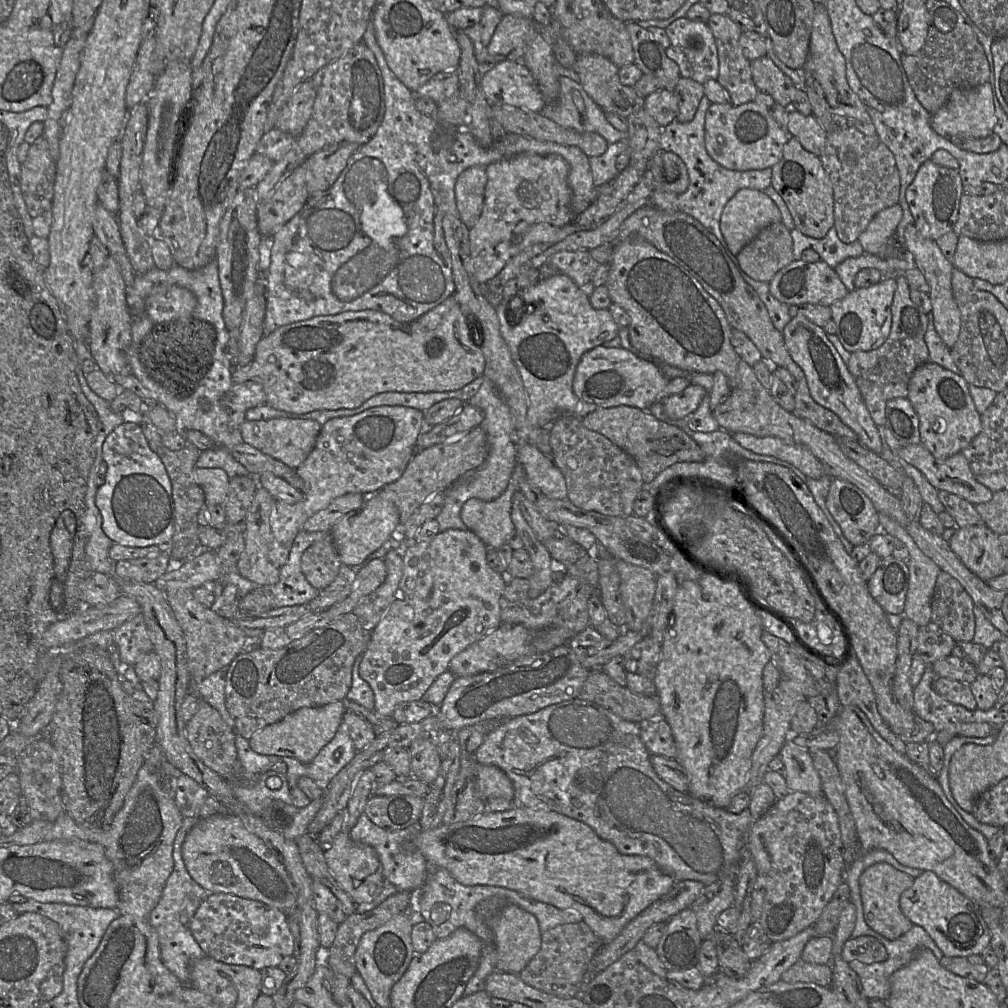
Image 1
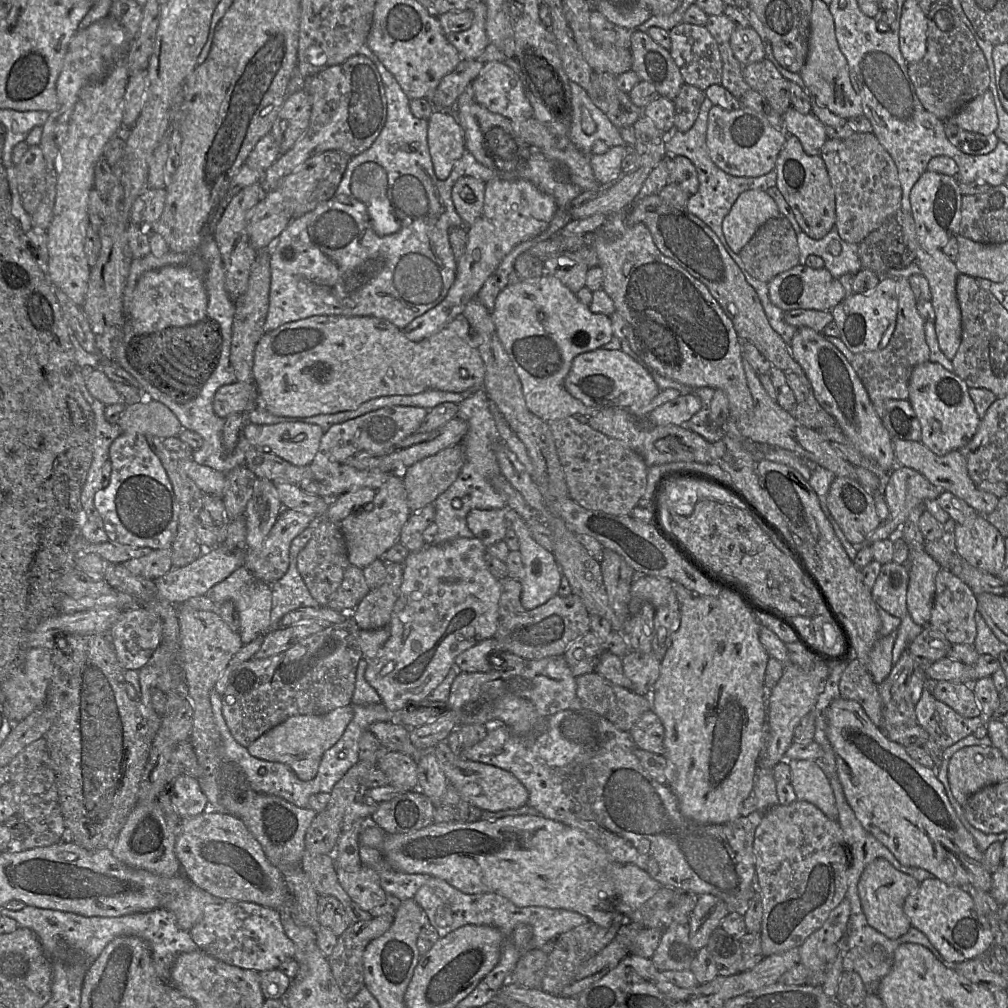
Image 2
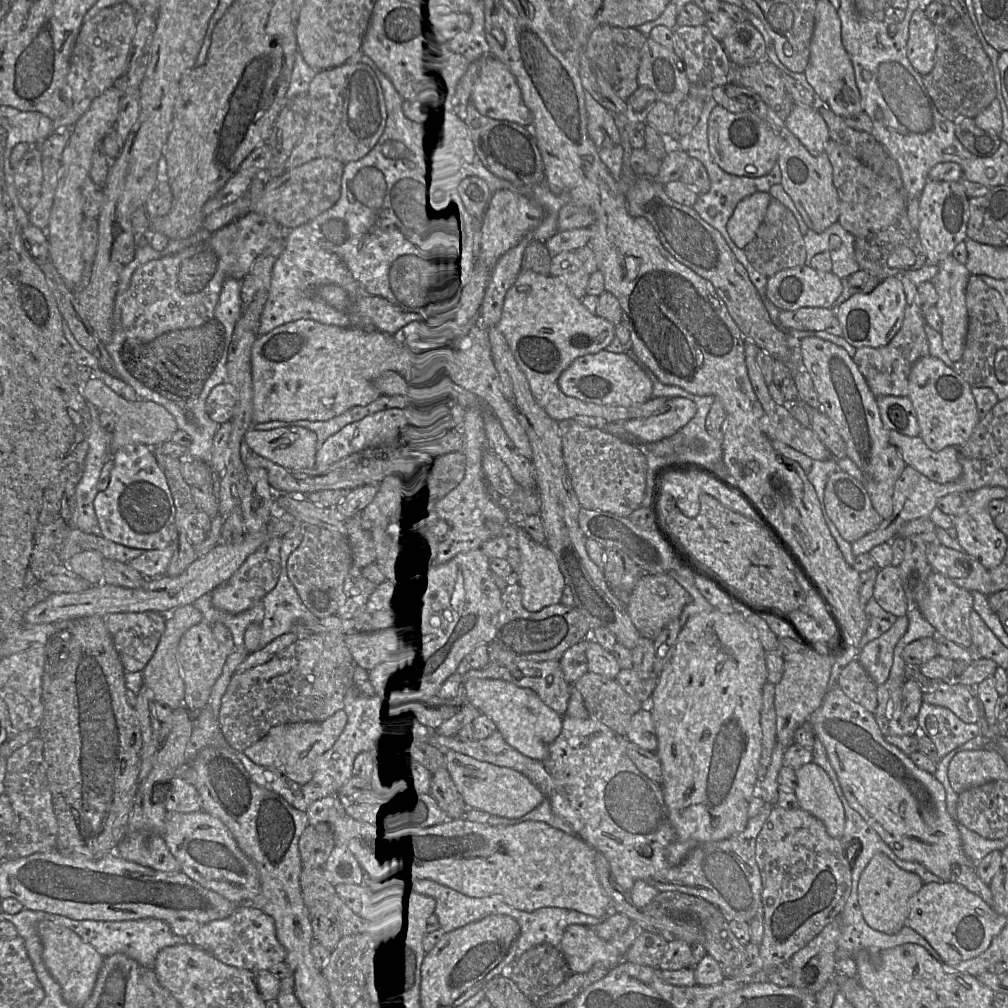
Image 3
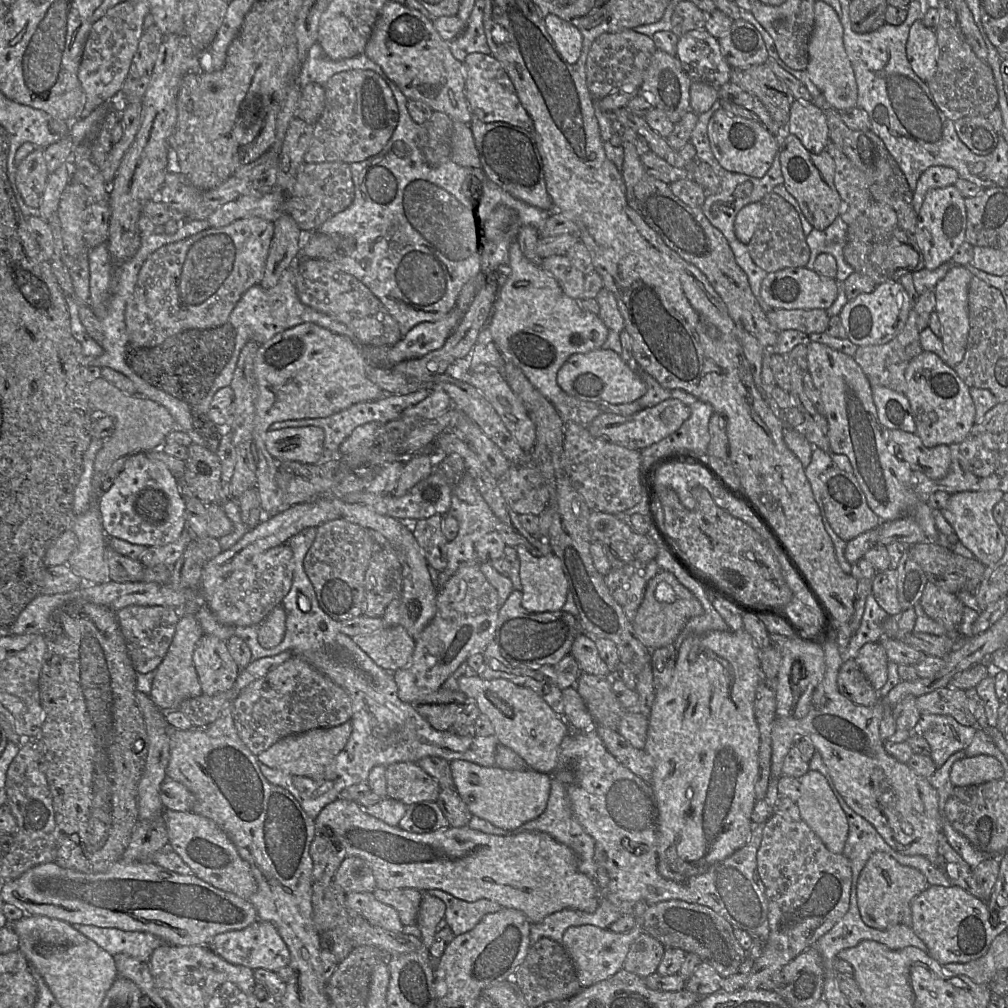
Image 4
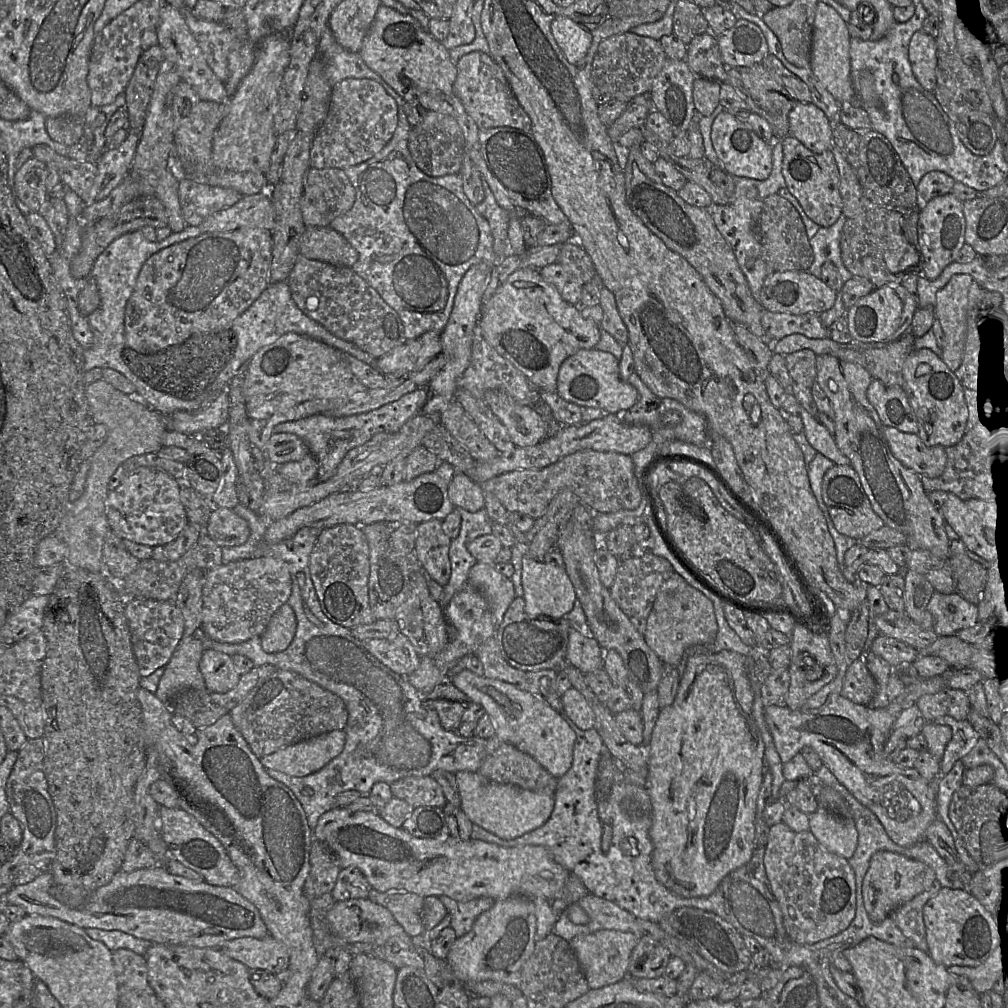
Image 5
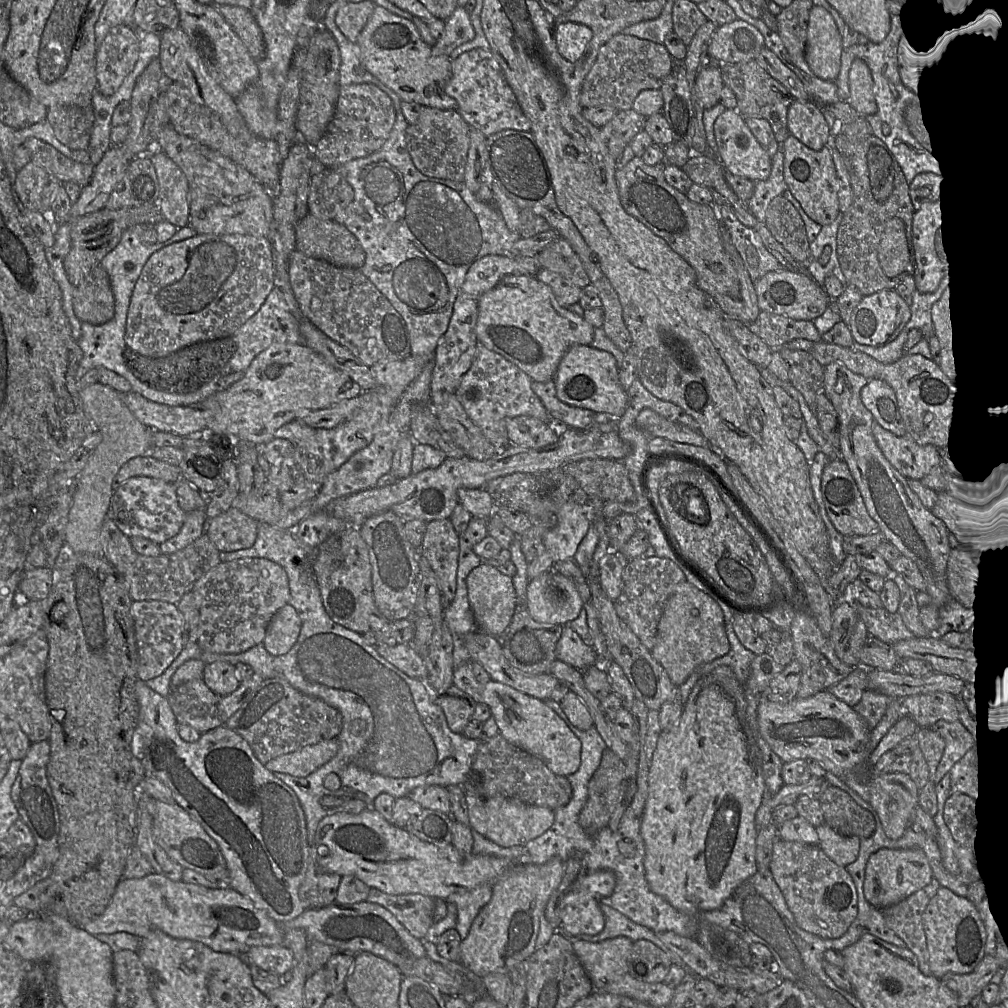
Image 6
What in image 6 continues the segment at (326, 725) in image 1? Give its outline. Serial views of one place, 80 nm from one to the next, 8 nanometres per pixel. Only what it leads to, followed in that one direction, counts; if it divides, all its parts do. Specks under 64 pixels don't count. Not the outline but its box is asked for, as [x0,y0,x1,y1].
[265,738,338,777]

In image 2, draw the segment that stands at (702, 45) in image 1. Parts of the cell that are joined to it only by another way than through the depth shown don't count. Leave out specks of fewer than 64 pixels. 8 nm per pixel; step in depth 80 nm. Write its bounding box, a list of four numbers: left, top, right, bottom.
[669,22,722,91]

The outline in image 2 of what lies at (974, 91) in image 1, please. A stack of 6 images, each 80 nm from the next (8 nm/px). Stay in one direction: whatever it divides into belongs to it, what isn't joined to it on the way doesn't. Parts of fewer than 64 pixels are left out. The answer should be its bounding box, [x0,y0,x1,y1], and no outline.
[944,89,999,135]

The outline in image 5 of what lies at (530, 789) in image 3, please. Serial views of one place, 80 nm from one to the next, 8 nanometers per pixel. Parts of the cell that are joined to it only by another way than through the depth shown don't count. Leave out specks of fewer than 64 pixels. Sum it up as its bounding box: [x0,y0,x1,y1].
[455,771,554,840]

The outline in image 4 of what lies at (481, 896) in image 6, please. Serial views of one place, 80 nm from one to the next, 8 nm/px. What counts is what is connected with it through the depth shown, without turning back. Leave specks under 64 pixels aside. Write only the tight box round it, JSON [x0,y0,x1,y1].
[424,889,503,936]

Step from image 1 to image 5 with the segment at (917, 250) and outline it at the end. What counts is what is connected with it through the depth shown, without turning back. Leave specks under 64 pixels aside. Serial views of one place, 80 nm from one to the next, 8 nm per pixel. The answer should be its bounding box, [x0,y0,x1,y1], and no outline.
[934,274,974,372]

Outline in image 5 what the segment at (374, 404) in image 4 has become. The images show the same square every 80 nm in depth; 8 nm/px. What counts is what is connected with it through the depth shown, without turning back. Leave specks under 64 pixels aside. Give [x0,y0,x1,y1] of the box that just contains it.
[274,385,428,481]

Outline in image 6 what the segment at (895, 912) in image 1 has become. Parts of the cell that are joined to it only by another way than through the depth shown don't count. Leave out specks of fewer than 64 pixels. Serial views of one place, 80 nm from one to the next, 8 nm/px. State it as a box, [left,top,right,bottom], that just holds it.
[863,848,933,909]

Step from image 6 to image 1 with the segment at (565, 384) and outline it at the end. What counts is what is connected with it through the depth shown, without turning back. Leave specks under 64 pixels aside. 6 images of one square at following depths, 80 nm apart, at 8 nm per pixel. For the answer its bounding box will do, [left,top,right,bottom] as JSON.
[566,346,669,419]

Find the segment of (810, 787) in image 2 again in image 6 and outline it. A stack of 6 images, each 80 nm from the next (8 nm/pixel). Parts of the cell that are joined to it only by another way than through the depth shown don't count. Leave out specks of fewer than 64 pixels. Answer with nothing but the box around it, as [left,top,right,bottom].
[815,824,860,867]

